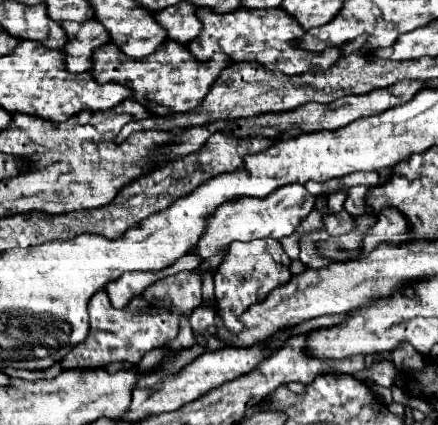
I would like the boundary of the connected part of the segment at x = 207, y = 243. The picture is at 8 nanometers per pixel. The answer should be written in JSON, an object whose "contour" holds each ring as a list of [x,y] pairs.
{"contour":[[[293,183],[286,185],[286,189],[278,189],[274,197],[268,197],[266,201],[254,201],[254,197],[248,197],[246,201],[238,201],[238,205],[222,205],[218,209],[218,217],[210,221],[210,229],[206,229],[206,237],[198,241],[196,253],[204,259],[222,253],[230,241],[252,241],[262,237],[274,237],[282,239],[296,231],[300,221],[314,209],[316,197],[306,191],[304,185]]]}

